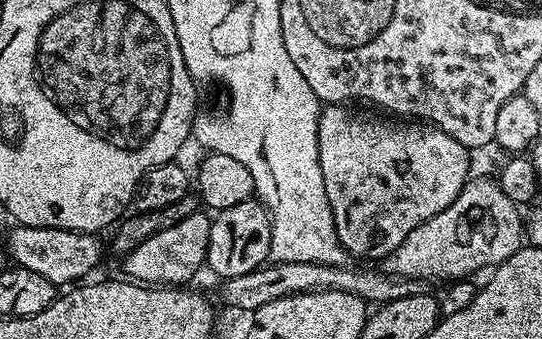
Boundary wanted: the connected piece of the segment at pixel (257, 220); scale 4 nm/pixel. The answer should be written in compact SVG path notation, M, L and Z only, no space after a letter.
M251 200L235 204L227 210L219 210L210 223L206 266L212 273L219 274L219 279L222 280L244 276L244 272L252 272L267 261L268 239L271 236L270 214L261 202Z

